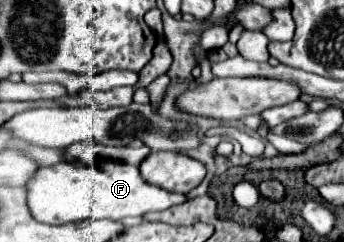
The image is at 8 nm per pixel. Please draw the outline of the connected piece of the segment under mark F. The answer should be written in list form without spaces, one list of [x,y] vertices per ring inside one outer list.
[[[106,161],[102,169],[82,163],[56,163],[40,167],[28,181],[28,207],[34,219],[50,225],[64,225],[84,219],[124,219],[146,215],[150,211],[164,211],[186,201],[186,195],[168,193],[162,187],[150,185],[142,179],[136,165],[122,161]]]

